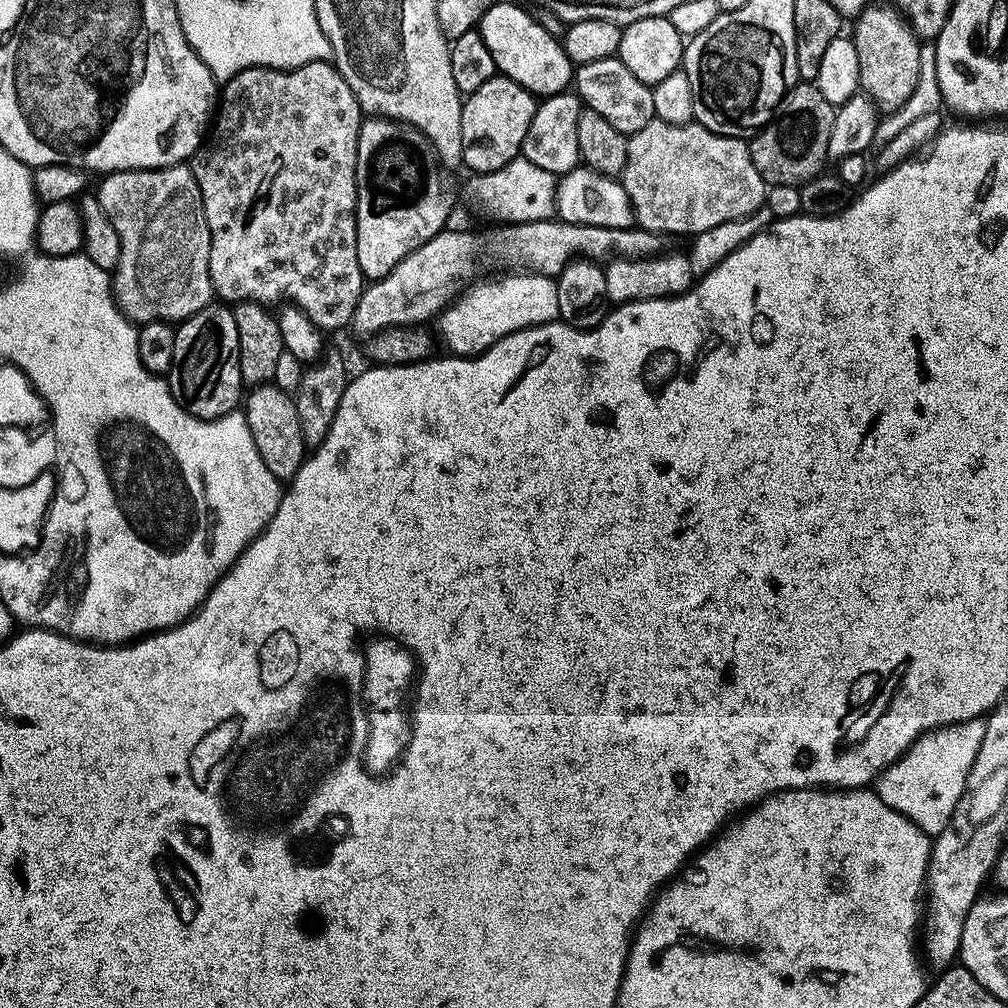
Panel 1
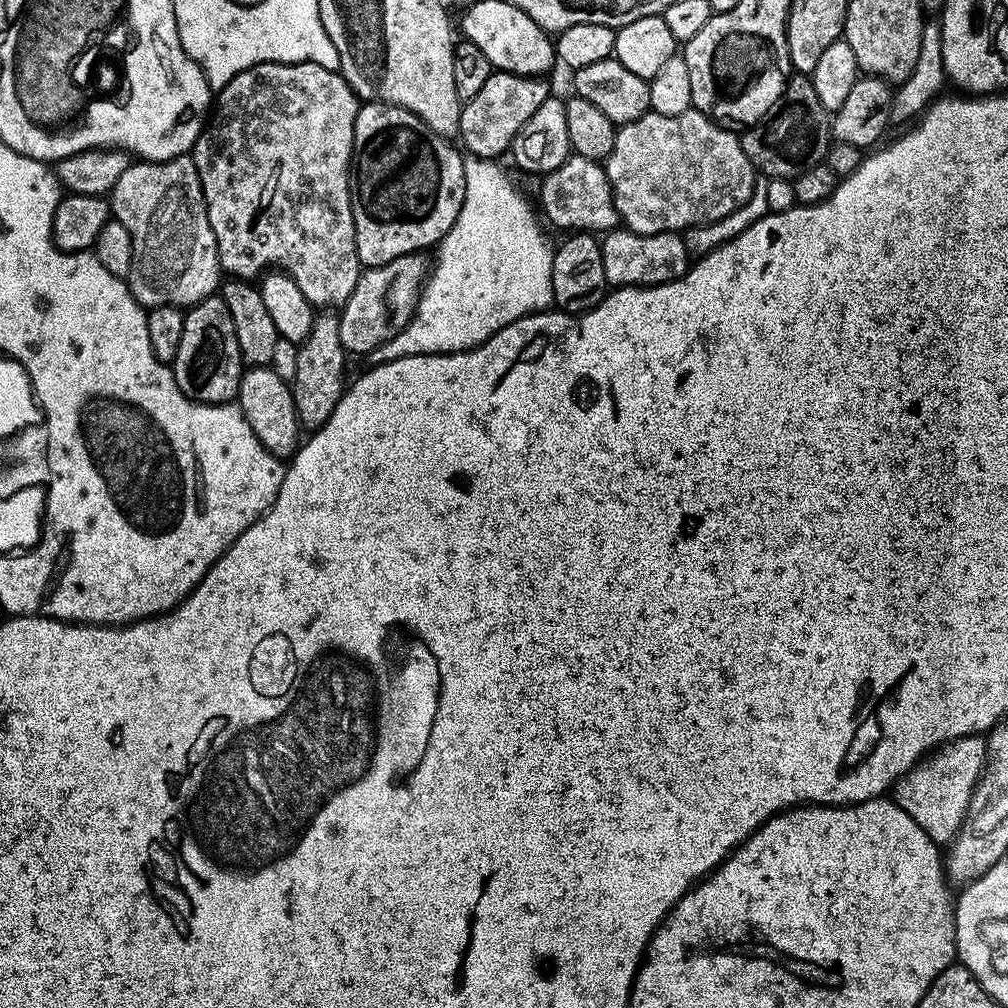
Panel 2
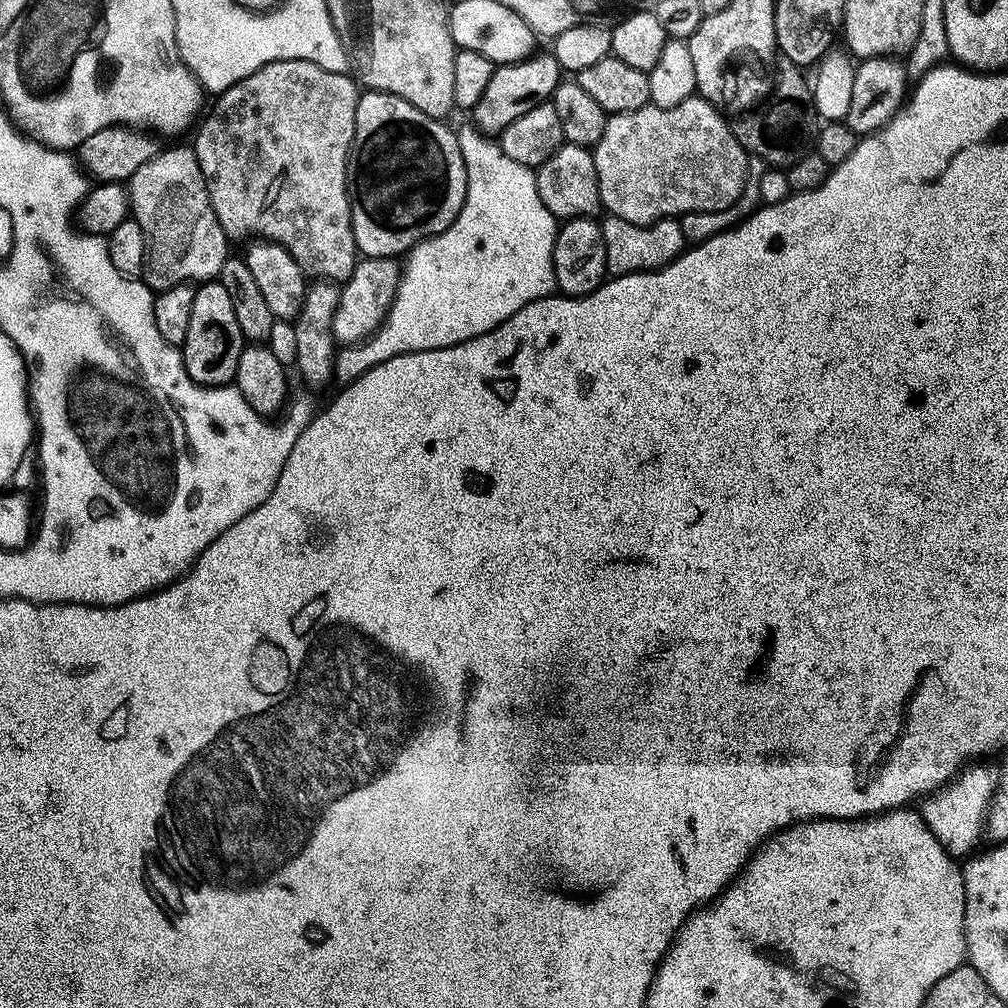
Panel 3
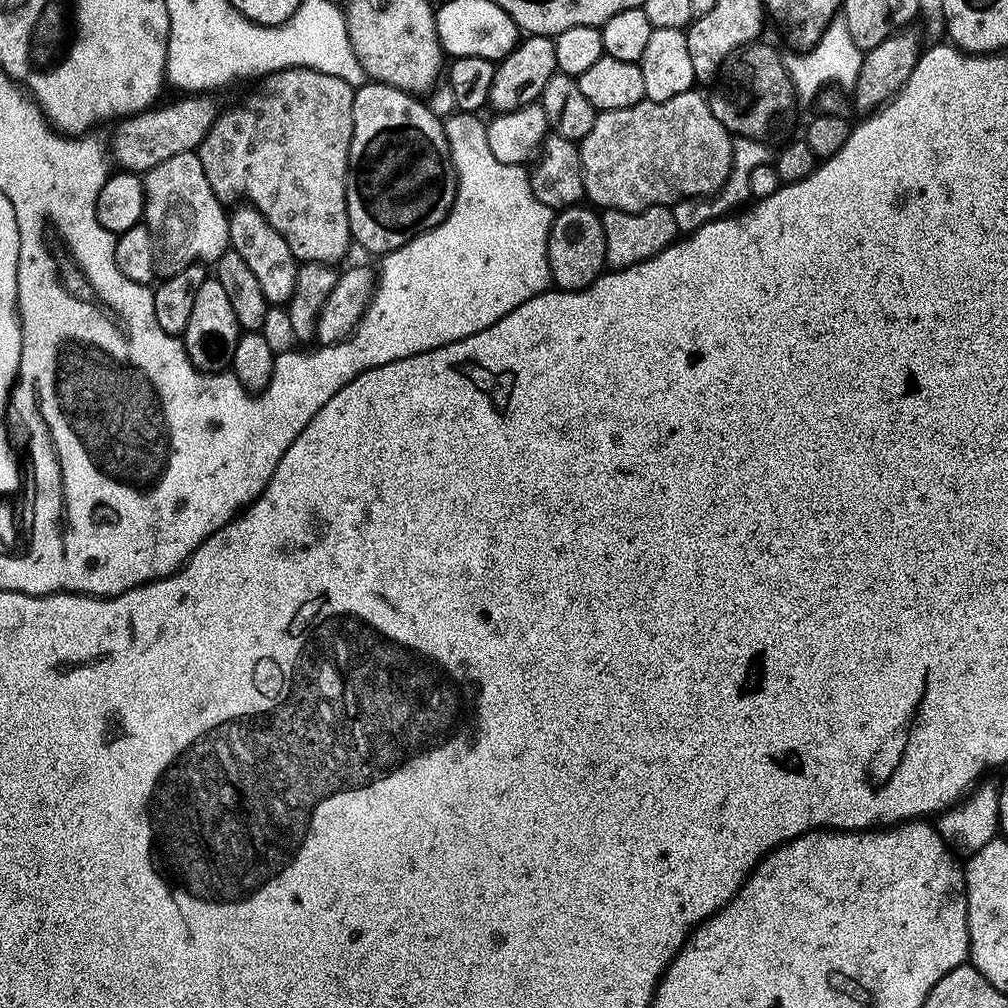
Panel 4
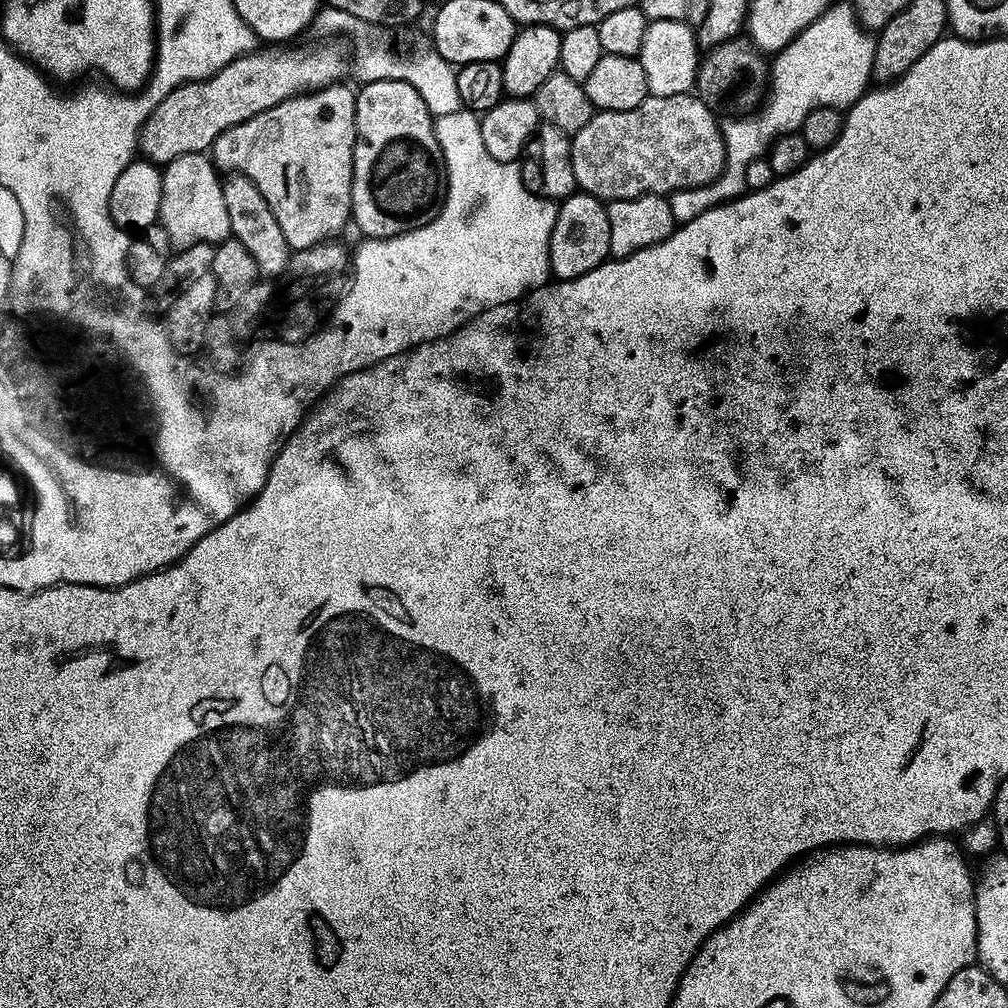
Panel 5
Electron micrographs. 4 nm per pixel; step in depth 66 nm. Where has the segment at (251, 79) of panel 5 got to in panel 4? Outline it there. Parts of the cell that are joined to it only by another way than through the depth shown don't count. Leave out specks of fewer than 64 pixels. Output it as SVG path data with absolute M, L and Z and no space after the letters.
M208 94L181 96L184 97L173 104L161 103L144 112L137 112L135 116L125 116L117 123L120 125L112 136L112 144L110 140L110 160L117 169L143 174L161 162L166 162L166 158L174 158L174 154L196 152L199 149L202 138L206 138L214 126L218 107Z

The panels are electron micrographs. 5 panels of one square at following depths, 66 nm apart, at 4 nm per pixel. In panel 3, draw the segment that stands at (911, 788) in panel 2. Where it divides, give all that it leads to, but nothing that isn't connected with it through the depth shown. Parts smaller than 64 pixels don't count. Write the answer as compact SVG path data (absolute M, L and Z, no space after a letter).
M990 761L965 765L958 775L921 801L920 813L927 828L938 838L942 848L957 858L967 857L974 850L979 836L983 835L988 807L1000 781L1000 766Z

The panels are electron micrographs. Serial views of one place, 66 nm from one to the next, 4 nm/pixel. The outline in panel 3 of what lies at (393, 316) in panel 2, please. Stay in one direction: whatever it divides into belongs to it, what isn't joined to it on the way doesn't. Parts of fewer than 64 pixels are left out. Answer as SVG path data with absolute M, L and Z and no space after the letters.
M363 257L351 276L341 285L338 308L334 314L332 336L342 346L363 343L384 323L400 282L401 267L395 257L374 259Z

